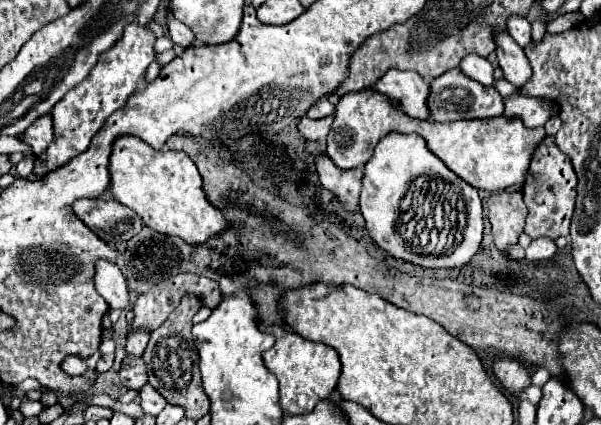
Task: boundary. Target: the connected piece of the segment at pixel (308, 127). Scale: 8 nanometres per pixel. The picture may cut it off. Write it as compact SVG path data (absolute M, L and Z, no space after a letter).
M303 115L299 119L299 131L303 133L303 137L307 137L309 141L319 141L319 139L325 139L327 133L329 133L329 127L333 123L333 115L329 117L323 117L323 119L309 119L307 115Z

